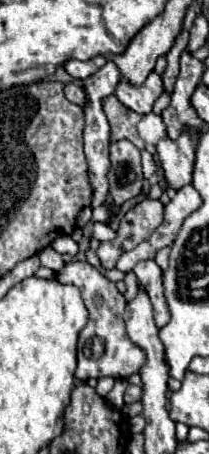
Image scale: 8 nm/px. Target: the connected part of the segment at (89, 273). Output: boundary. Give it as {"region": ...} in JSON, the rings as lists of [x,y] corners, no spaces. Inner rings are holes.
{"region":[[[71,261],[55,277],[63,285],[75,285],[81,291],[83,303],[85,303],[85,307],[89,311],[89,323],[81,331],[81,345],[79,345],[79,355],[77,355],[75,377],[81,379],[81,381],[87,381],[91,377],[95,377],[95,379],[101,379],[101,377],[127,379],[129,375],[139,373],[139,369],[145,363],[145,353],[137,345],[133,345],[133,341],[129,341],[129,337],[125,333],[125,323],[123,323],[125,299],[117,291],[115,283],[109,281],[105,275],[101,275],[101,271],[97,267],[93,267],[93,265],[89,265],[87,261]],[[89,337],[101,337],[103,339],[103,343],[105,343],[103,357],[99,357],[99,359],[87,359],[83,355],[83,343]]]}

